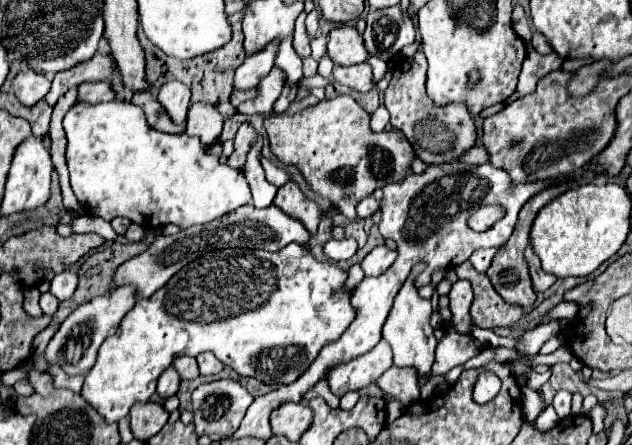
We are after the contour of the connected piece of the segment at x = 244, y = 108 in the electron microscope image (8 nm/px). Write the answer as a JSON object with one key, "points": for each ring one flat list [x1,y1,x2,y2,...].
{"points":[[274,66,268,72,268,76,258,84,256,98,240,104,238,112,242,112,242,114,270,114,274,108,274,102,280,96,284,82,286,82,286,74]]}

